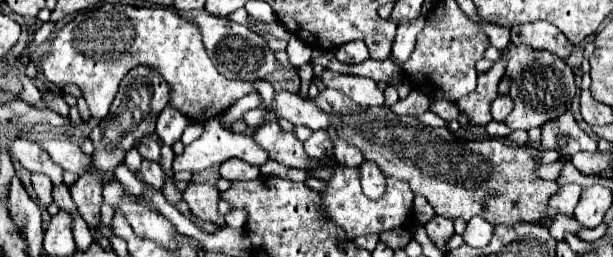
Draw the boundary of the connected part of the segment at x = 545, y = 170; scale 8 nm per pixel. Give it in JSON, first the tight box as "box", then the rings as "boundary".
{"box":[535,160,563,180],"boundary":[[[559,160],[559,162],[553,162],[553,164],[539,164],[535,170],[543,180],[557,180],[561,166],[563,166],[563,162]]]}

